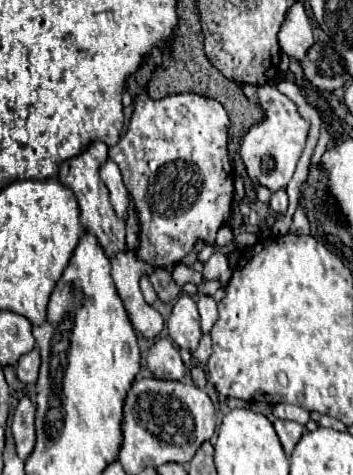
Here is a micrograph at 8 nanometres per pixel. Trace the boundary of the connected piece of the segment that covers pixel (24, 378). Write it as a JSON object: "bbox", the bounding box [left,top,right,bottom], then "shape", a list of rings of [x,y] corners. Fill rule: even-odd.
{"bbox":[16,349,40,383],"shape":[[[32,349],[30,353],[26,353],[16,365],[16,373],[18,373],[18,379],[22,383],[36,383],[38,369],[40,369],[40,353],[38,353],[38,349]]]}

